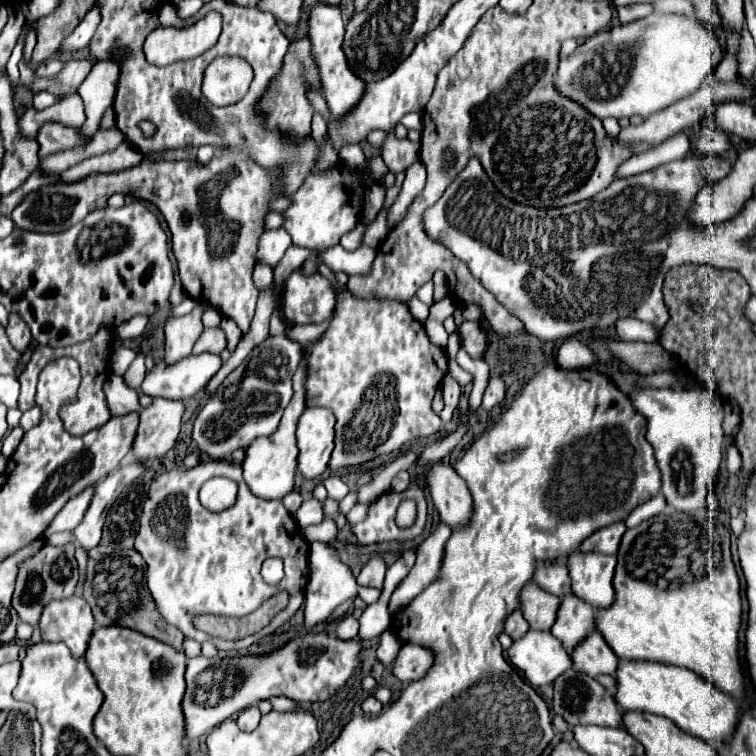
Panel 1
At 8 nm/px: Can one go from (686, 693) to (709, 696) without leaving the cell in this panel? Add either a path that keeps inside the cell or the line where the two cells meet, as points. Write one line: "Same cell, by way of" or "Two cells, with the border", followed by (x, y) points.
Same cell, by way of (697, 694)

